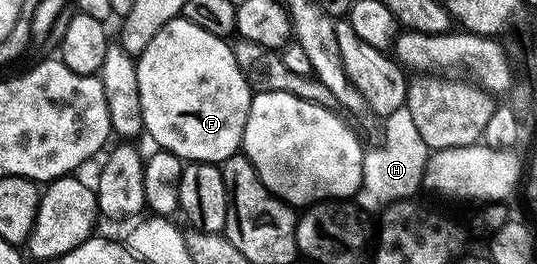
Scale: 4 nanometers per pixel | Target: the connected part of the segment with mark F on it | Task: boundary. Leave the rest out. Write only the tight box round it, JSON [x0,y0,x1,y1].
[136,16,254,164]

